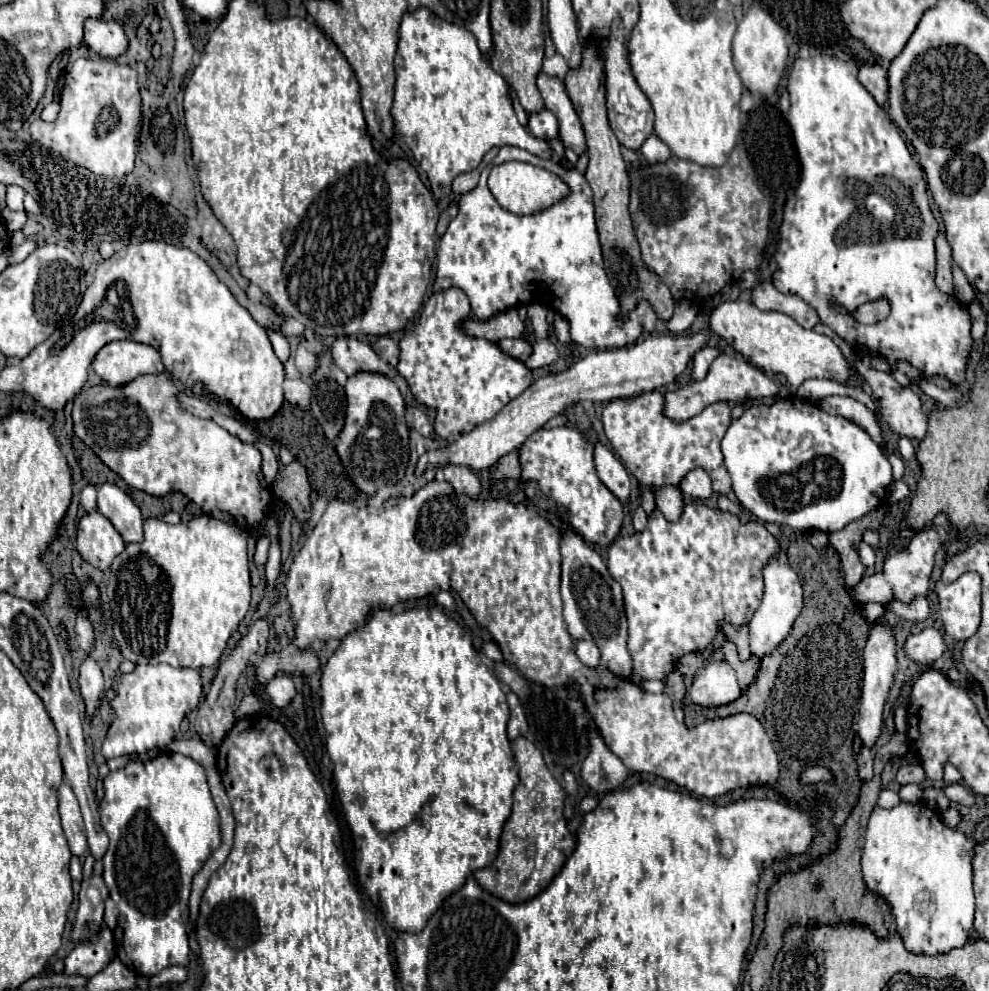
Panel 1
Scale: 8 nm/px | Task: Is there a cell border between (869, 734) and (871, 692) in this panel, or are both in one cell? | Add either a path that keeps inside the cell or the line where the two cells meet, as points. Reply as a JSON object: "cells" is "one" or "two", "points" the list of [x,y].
{"cells":"one","points":[[873,713]]}

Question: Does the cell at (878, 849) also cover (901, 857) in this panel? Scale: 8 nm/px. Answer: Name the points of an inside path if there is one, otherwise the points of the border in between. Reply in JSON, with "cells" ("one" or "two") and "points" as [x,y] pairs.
{"cells":"one","points":[[885,853]]}

